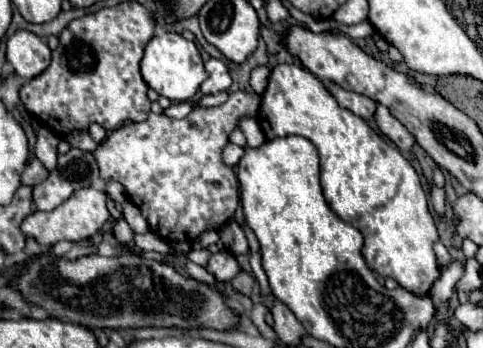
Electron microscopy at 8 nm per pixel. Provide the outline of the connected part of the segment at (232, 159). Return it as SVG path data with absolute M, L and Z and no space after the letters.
M228 143L228 145L224 147L224 151L222 151L222 159L224 159L224 163L230 165L230 167L238 165L238 161L240 161L242 155L244 155L244 147L234 145L234 143Z

